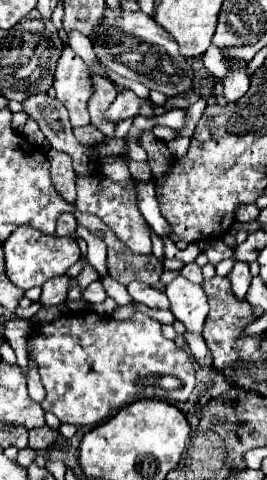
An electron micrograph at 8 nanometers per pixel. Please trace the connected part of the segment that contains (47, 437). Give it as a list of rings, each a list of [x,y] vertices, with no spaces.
[[[43,425],[41,429],[31,429],[29,431],[29,447],[37,449],[37,451],[47,449],[57,437],[59,437],[59,431],[51,429],[49,425]]]

